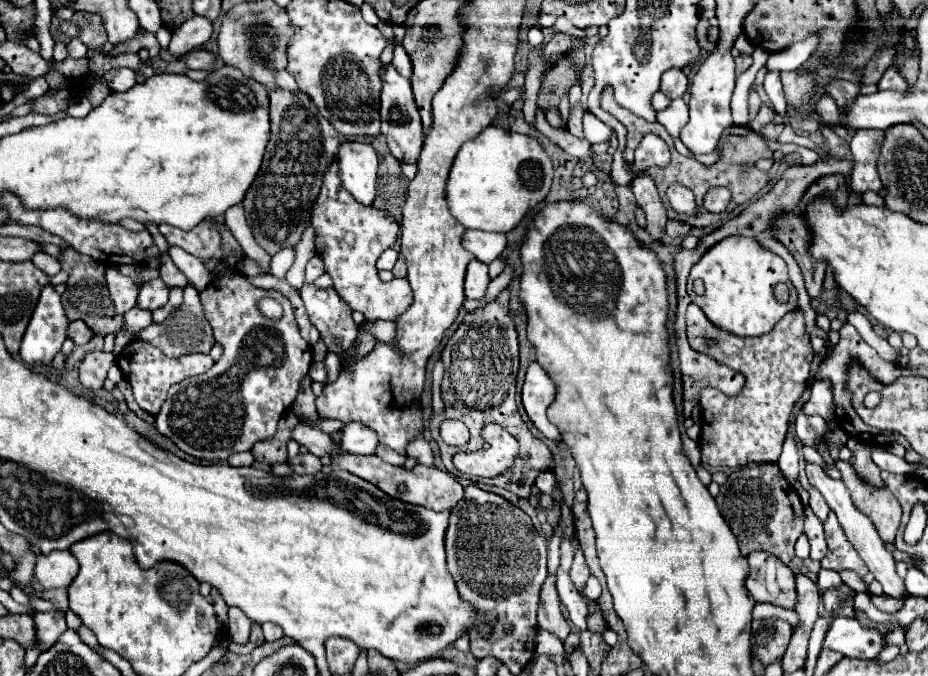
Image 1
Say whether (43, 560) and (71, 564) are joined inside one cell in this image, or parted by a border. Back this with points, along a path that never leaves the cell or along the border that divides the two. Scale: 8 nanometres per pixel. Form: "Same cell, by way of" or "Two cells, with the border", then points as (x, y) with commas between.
Same cell, by way of (52, 573)

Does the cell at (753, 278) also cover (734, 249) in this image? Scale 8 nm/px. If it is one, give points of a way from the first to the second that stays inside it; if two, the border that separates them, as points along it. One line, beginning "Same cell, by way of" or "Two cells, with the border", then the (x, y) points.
Same cell, by way of (739, 266)

